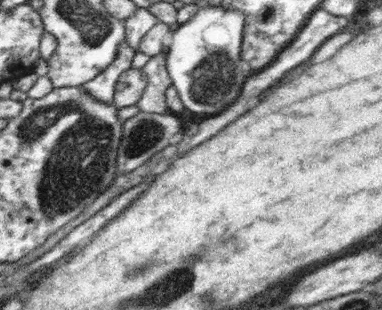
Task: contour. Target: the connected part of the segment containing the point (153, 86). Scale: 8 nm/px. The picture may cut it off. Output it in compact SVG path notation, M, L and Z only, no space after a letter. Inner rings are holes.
M165 53L149 57L140 67L140 72L147 76L147 88L136 102L136 108L150 114L169 114L166 92L171 86L171 77L167 73Z

